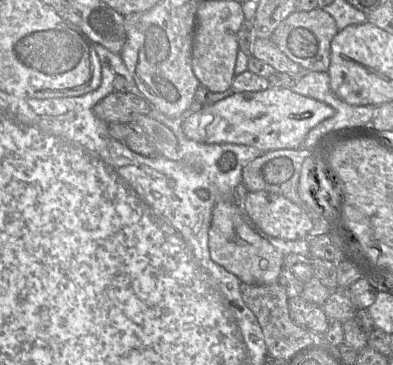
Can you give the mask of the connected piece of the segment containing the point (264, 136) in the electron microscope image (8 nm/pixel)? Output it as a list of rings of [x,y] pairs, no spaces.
[[[269,87],[264,91],[234,93],[213,105],[202,107],[184,120],[182,129],[187,138],[205,144],[243,144],[262,151],[298,149],[314,127],[334,114],[335,109],[323,102],[297,94],[289,88]]]

